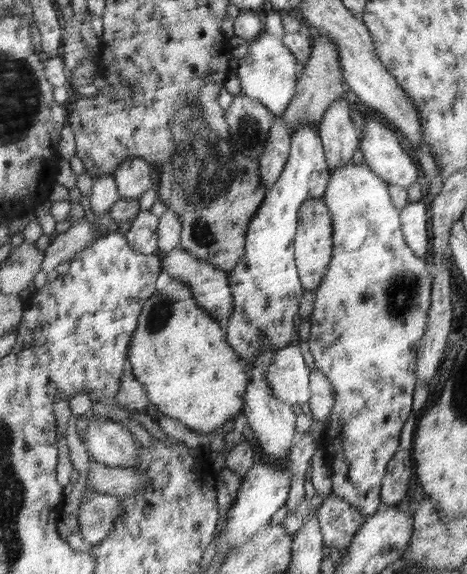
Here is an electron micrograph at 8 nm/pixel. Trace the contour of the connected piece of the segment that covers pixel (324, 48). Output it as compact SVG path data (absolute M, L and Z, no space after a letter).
M326 33L315 34L310 60L300 71L296 96L294 96L290 107L284 113L284 119L286 119L288 127L294 132L298 127L298 123L302 123L302 121L314 121L314 123L320 124L326 112L337 103L338 99L344 97L343 94L346 90L348 90L348 86L344 80L344 69L342 69L342 63L340 63L338 45Z

